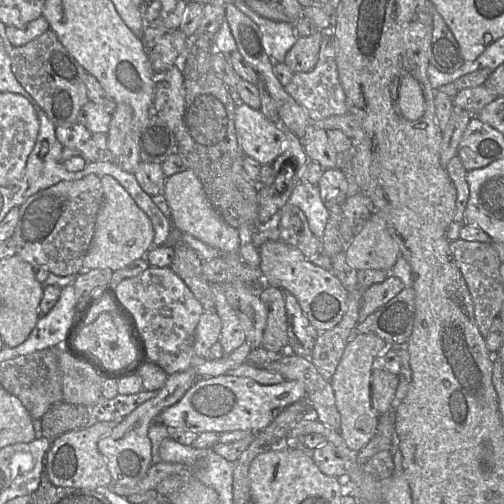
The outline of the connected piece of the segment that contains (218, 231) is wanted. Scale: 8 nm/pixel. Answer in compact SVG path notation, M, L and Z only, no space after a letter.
M187 169L167 177L164 183L164 197L167 201L171 222L179 232L187 233L203 243L217 249L222 255L237 255L240 246L238 230L223 221L210 204L201 182L195 173Z

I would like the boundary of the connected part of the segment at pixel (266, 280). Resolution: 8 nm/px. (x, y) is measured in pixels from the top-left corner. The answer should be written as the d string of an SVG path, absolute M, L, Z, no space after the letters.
M281 240L266 241L259 248L260 271L264 285L293 294L310 323L319 332L335 327L347 309L347 292L331 270L314 265L296 248Z

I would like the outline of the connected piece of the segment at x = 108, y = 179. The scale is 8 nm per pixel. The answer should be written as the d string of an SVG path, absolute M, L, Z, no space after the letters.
M110 175L100 177L103 201L97 213L93 236L82 263L82 270L122 269L145 255L153 245L154 229L149 217Z

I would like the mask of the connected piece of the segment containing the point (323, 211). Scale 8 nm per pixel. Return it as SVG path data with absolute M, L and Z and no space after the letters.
M299 183L294 188L287 203L298 207L305 214L313 235L322 239L329 211L321 201L318 185Z

